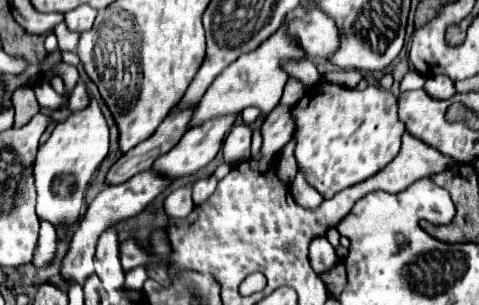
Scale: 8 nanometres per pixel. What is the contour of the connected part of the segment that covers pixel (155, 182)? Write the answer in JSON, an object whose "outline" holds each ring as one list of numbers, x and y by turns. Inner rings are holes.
{"outline":[[143,171,143,173,137,173,133,179,129,179,127,183,121,183,121,185,111,185,107,189,103,189,93,201,91,205,87,207,85,215,81,217,71,241,69,241,69,249,61,261,61,271,59,275,63,277,63,281,67,283,67,287,71,287,71,283,79,283,83,285,85,279,93,273,93,255,95,255,95,245,97,245,97,239,99,235,109,227,109,223,119,223,119,221,125,221,129,217,135,217,137,213,141,213,165,187,169,185,167,179,151,173,151,171]]}

